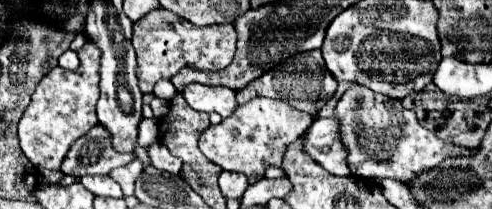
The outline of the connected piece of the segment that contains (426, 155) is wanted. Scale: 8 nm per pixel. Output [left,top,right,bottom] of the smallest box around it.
[333,82,473,182]

